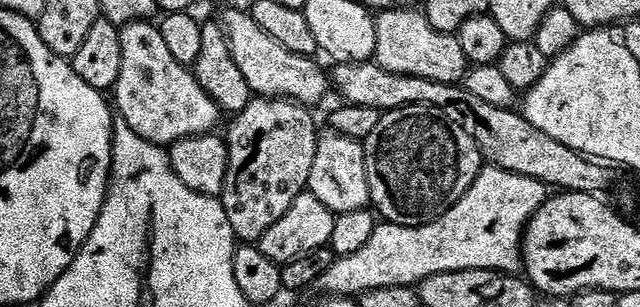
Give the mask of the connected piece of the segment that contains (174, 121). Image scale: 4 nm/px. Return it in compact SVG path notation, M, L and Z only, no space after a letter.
M131 22L121 29L120 74L112 89L112 104L120 117L140 138L159 146L169 146L189 136L215 131L220 117L218 104L198 84L187 65L176 62L164 46L164 38L150 22Z

